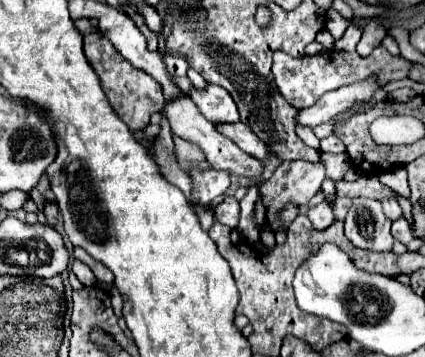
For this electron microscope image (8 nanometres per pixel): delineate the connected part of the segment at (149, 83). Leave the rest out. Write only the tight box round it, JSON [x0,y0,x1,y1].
[74,18,164,130]

